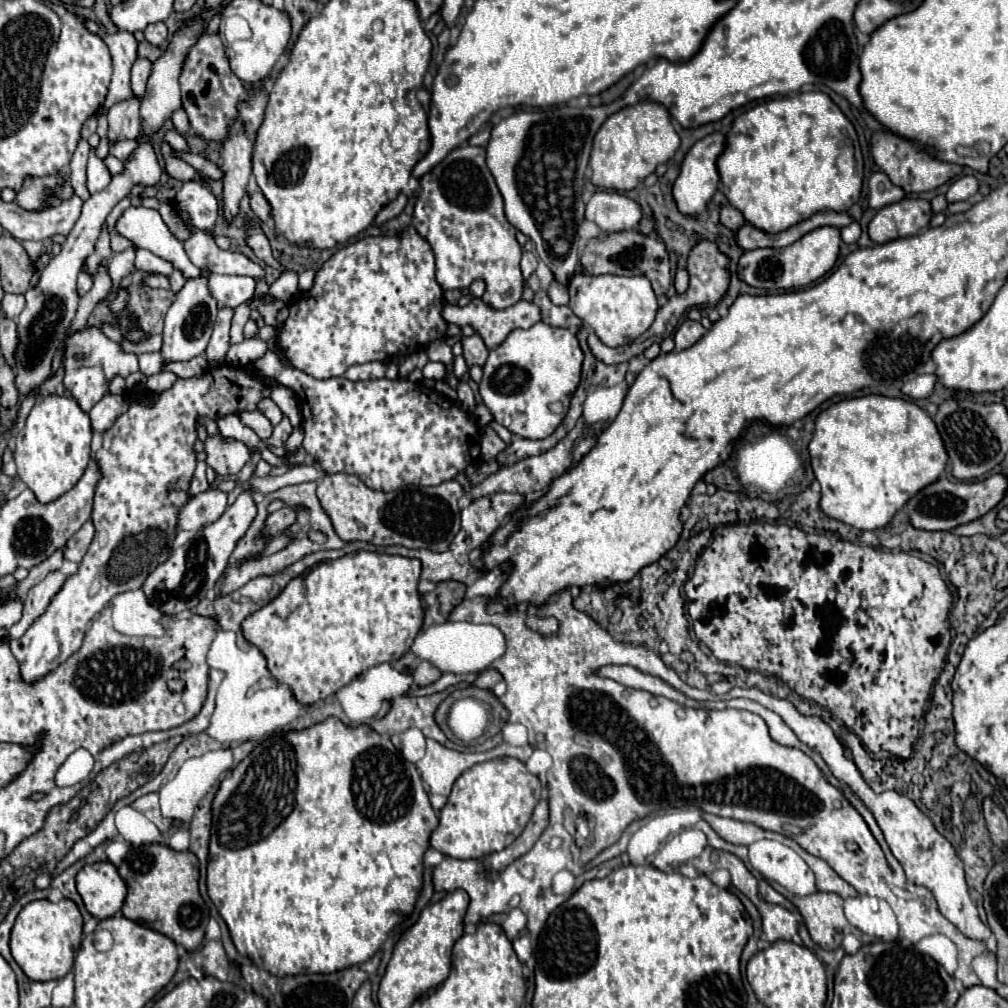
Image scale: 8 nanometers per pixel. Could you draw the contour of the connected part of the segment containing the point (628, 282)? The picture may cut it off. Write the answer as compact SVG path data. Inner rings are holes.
M575 273L575 277L567 285L571 301L569 307L573 313L597 333L597 337L607 347L623 347L629 345L633 339L637 339L641 333L645 333L655 315L657 315L657 297L651 289L649 279L643 275L581 275Z

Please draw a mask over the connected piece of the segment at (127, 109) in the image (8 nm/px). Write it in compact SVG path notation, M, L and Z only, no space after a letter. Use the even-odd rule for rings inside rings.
M129 99L113 105L107 113L109 131L107 141L109 145L123 139L137 139L141 129L141 117L139 117L139 99Z

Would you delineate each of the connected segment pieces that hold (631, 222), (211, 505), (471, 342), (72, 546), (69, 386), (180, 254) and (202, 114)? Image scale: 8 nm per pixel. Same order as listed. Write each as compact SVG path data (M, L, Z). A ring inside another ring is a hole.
M597 191L585 207L585 219L593 221L605 233L617 233L617 231L633 229L633 227L639 225L641 215L643 215L641 207L633 199L619 195L619 193L613 193L613 191Z
M207 489L191 497L179 511L179 529L199 531L205 525L217 521L225 511L225 493L219 489Z
M477 333L473 337L465 337L463 339L463 357L465 357L469 367L473 367L473 365L483 367L487 355L489 355L489 349L485 347L483 339Z
M87 521L63 547L63 555L65 555L65 561L73 561L73 563L79 563L83 559L83 555L87 553L89 549L89 543L93 539L93 525L91 521Z
M83 327L79 331L73 331L67 339L65 339L65 347L63 347L63 369L65 369L65 377L63 377L63 385L67 389L67 393L79 403L79 407L83 411L89 411L97 401L103 399L103 395L109 389L109 383L115 375L131 375L135 371L139 371L137 365L137 355L133 353L123 353L119 349L119 345L111 339L107 339L99 327Z
M131 205L121 213L115 223L115 231L131 239L137 247L147 249L173 263L175 269L181 269L185 279L197 277L201 271L189 261L183 245L171 235L161 215L155 209L145 209L141 205Z
M203 33L201 39L197 39L197 43L189 49L185 63L181 65L179 85L181 85L183 109L189 117L193 131L205 139L215 139L215 141L225 139L231 123L237 117L235 105L247 99L247 89L243 81L237 79L237 75L231 71L225 47L217 33Z

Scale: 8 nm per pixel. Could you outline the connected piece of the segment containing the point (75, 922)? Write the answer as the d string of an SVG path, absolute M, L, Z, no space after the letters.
M49 899L27 903L17 915L11 931L11 955L31 981L61 979L73 967L75 953L81 945L81 931L83 919L71 899L61 899L59 903L51 903Z

